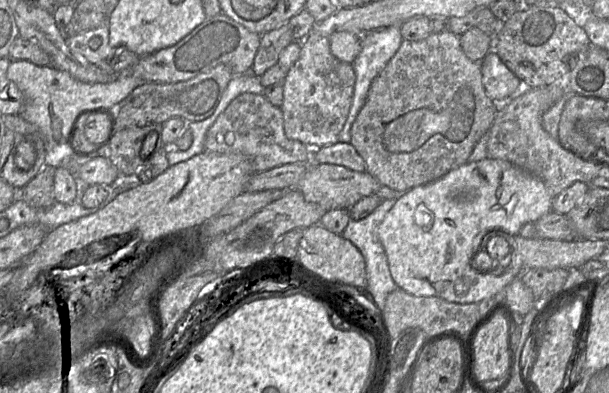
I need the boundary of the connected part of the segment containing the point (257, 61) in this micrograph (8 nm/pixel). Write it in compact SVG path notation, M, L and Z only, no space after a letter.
M289 24L261 35L259 49L254 58L251 73L262 76L270 67L278 64L281 51L294 40Z

